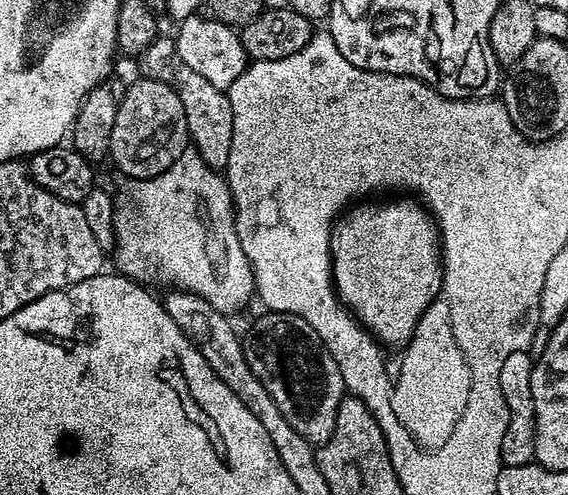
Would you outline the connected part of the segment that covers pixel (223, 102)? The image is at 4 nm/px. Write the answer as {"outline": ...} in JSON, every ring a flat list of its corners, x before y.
{"outline":[[156,38,140,56,141,74,147,79,164,81,180,97,184,105,184,117,188,121,188,129,193,148,199,157,215,169,225,169,228,165,228,149,232,149,232,105,227,92,216,89,206,78,200,77,189,65,184,65,180,53,176,49,173,38]]}

